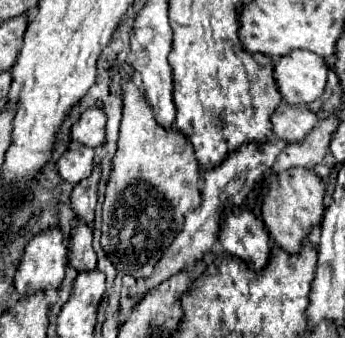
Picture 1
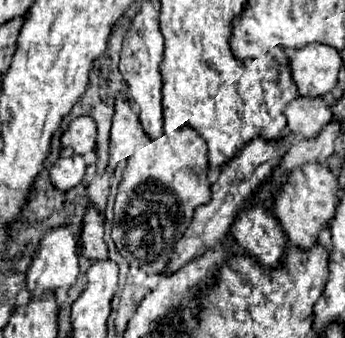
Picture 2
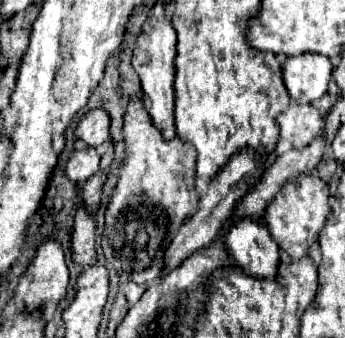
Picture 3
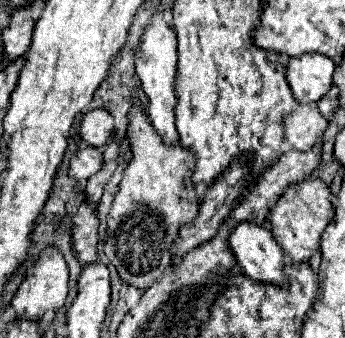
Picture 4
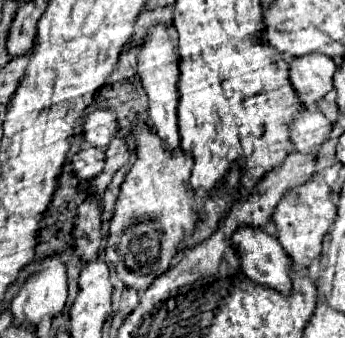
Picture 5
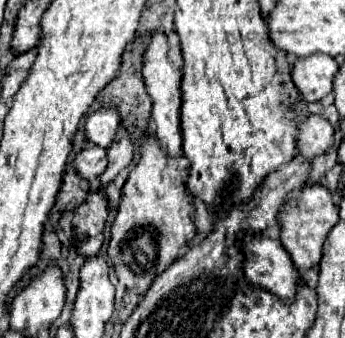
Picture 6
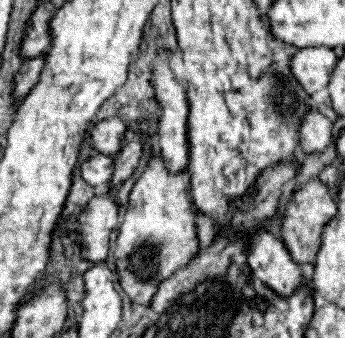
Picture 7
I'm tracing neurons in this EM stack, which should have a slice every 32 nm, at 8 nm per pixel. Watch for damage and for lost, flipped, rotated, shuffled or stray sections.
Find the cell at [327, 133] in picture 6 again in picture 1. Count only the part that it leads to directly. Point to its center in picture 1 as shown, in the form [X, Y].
[294, 123]

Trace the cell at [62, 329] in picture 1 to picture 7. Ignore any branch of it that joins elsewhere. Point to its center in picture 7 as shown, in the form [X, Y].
[102, 306]

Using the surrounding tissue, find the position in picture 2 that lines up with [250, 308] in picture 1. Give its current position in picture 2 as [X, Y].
[261, 301]

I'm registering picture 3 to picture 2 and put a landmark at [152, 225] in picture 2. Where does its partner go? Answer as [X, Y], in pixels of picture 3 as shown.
[141, 232]

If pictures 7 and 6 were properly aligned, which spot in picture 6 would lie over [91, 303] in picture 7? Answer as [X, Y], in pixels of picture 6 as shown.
[87, 295]

